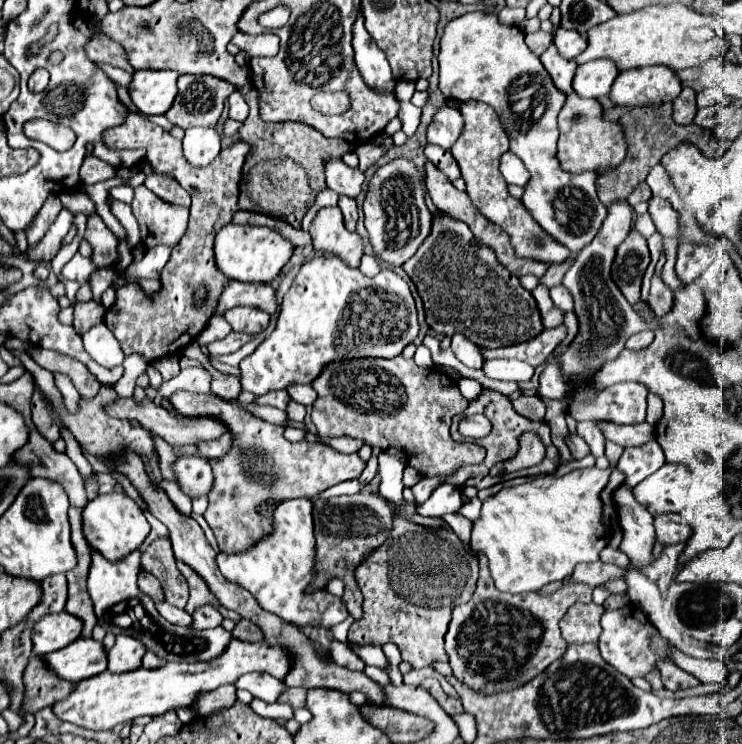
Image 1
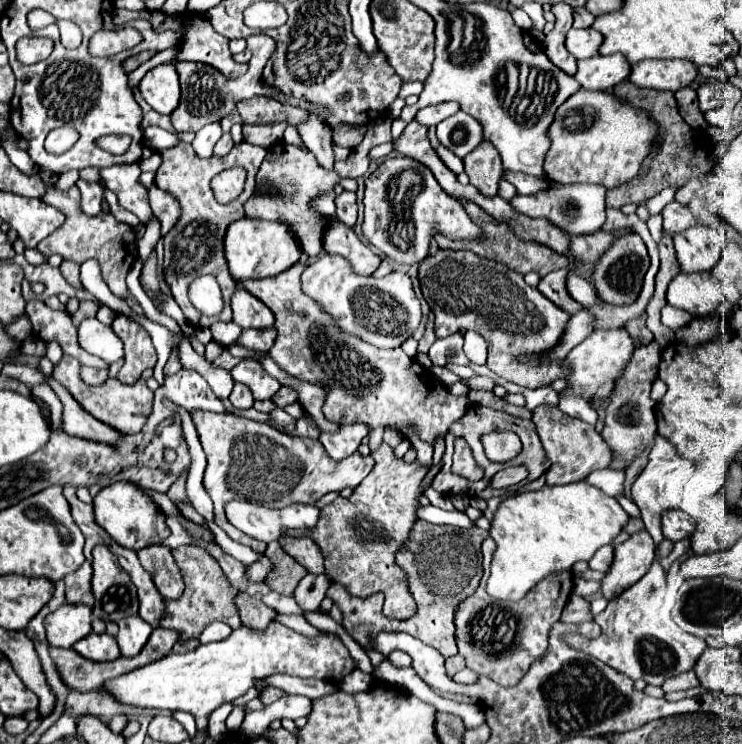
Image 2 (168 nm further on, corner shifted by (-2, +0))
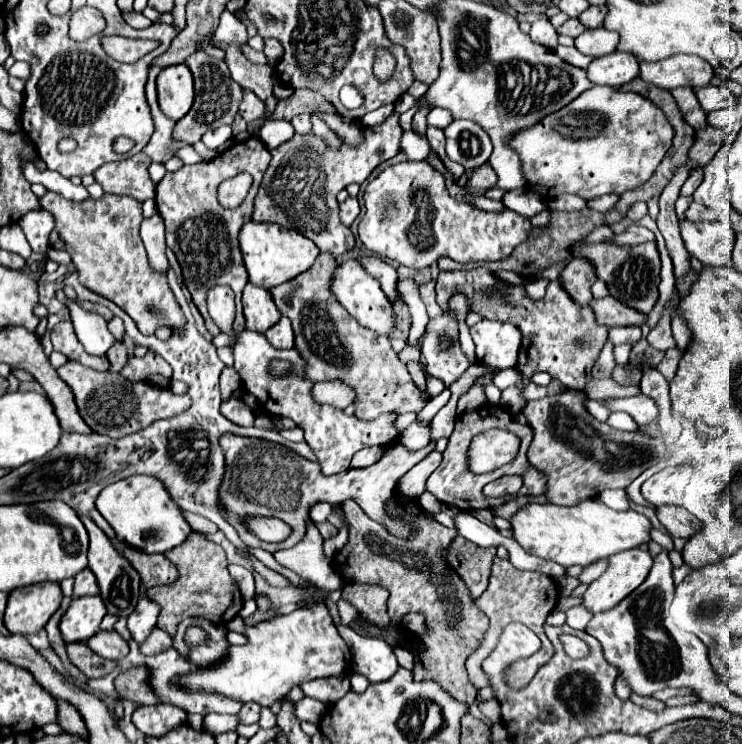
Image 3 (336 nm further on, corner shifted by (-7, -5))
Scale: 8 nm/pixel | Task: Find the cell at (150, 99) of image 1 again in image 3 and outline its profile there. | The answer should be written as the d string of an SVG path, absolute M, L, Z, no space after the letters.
M185 63L165 67L157 77L157 91L159 91L159 105L161 111L179 121L185 117L193 105L195 89L193 89L193 75Z

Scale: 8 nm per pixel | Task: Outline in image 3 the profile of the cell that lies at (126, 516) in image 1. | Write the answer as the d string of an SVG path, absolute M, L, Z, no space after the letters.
M131 475L111 483L99 493L95 505L103 519L115 529L119 541L147 553L165 553L181 545L191 533L181 507L175 505L165 485L151 475Z

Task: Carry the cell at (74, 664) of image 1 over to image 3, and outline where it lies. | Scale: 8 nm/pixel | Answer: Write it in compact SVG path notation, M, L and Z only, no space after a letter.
M99 631L97 635L93 635L87 645L99 653L105 659L123 659L129 653L129 645L127 641L117 633L117 631Z

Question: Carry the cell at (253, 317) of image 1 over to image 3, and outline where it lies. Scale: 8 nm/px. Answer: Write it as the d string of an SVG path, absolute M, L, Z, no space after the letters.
M247 283L243 291L243 313L247 319L247 329L257 333L265 333L281 317L271 293L253 283Z

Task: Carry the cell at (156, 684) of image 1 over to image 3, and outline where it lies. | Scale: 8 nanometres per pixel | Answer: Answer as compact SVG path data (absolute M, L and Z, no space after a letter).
M315 601L311 607L299 607L293 613L271 621L261 621L255 627L245 627L243 619L236 616L227 623L227 628L247 635L249 643L231 645L221 663L209 669L195 669L191 675L179 677L177 683L189 689L219 693L241 703L255 701L269 707L285 697L291 687L319 677L343 675L351 663L351 651L333 625L325 601Z

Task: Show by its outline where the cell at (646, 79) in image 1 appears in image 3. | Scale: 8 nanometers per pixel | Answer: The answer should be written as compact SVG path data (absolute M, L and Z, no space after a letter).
M673 55L661 61L639 59L640 77L659 89L675 87L705 87L713 79L713 67L695 55Z

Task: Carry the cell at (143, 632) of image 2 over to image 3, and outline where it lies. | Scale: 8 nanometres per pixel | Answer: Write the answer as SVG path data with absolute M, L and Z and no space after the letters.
M149 597L139 599L135 611L127 617L127 627L137 643L143 643L147 639L147 635L151 633L151 629L157 623L159 611L161 611L161 607L155 601L151 601Z

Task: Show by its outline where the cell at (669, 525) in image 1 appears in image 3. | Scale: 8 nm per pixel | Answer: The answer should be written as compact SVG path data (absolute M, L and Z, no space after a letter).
M663 505L663 507L657 507L655 513L657 513L657 519L663 523L663 527L671 533L671 537L687 539L701 529L701 521L683 507Z

